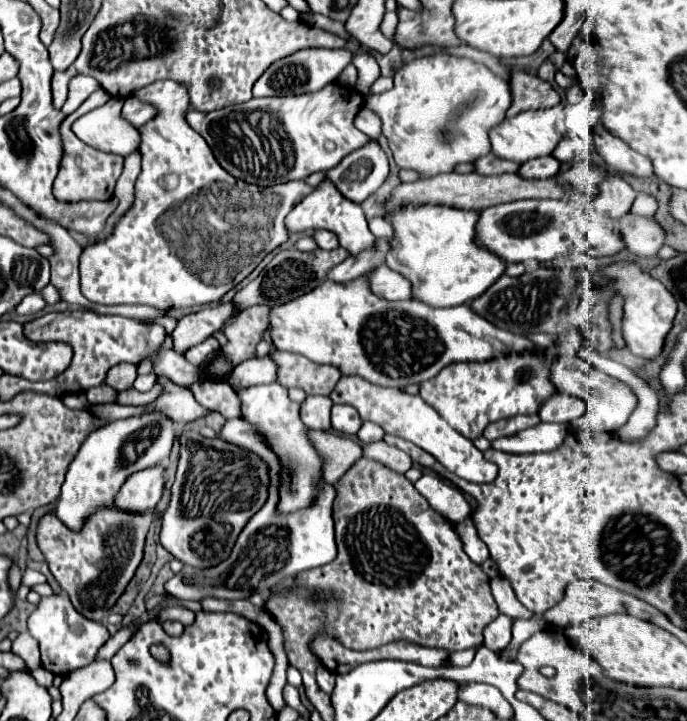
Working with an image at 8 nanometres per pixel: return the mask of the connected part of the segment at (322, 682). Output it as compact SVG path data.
M323 665L317 667L317 683L325 693L331 693L335 687L335 673L331 673L329 669L325 669Z

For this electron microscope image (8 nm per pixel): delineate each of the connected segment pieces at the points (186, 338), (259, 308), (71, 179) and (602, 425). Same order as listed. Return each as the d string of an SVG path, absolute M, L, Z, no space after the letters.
M229 301L219 307L207 307L199 313L185 315L173 331L175 351L185 353L187 349L199 345L201 341L211 337L215 331L219 331L237 313L239 313L239 307L233 301Z
M253 305L239 313L231 325L225 327L227 345L221 347L225 361L233 367L247 359L255 359L255 347L263 339L267 325L269 325L271 307L267 305Z
M97 89L75 113L71 113L63 125L61 125L61 133L63 133L63 161L59 167L59 175L55 179L53 185L53 195L57 201L65 201L65 203L79 203L79 201L109 201L113 197L113 189L115 189L115 181L119 179L121 171L123 171L123 157L121 155L111 155L105 151L97 151L93 147L89 147L87 143L83 143L73 131L71 125L77 117L85 115L91 109L97 109L101 105L105 105L111 99L111 95L103 89Z
M557 357L557 359L553 359L549 371L551 371L549 381L557 389L557 393L565 393L565 395L579 397L579 399L585 401L585 405L587 405L585 419L589 423L589 429L593 429L593 431L619 429L621 425L627 423L629 415L637 407L637 397L635 397L635 393L631 391L629 385L593 369L581 357Z

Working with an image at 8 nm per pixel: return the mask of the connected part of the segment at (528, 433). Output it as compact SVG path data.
M539 423L535 427L523 429L511 437L501 437L491 443L493 449L503 453L545 453L557 449L567 437L569 425L563 423Z

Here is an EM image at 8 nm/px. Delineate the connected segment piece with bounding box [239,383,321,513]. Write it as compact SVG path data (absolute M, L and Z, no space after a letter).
M277 383L269 385L255 385L249 389L243 389L239 393L243 419L253 423L269 441L269 445L275 449L275 453L281 457L283 471L281 471L281 487L279 487L279 511L289 513L295 509L303 509L305 505L311 505L311 499L315 499L317 489L315 483L321 479L321 459L317 451L313 449L311 441L307 439L307 427L299 421L299 405L293 403L287 397L287 389L283 389Z

